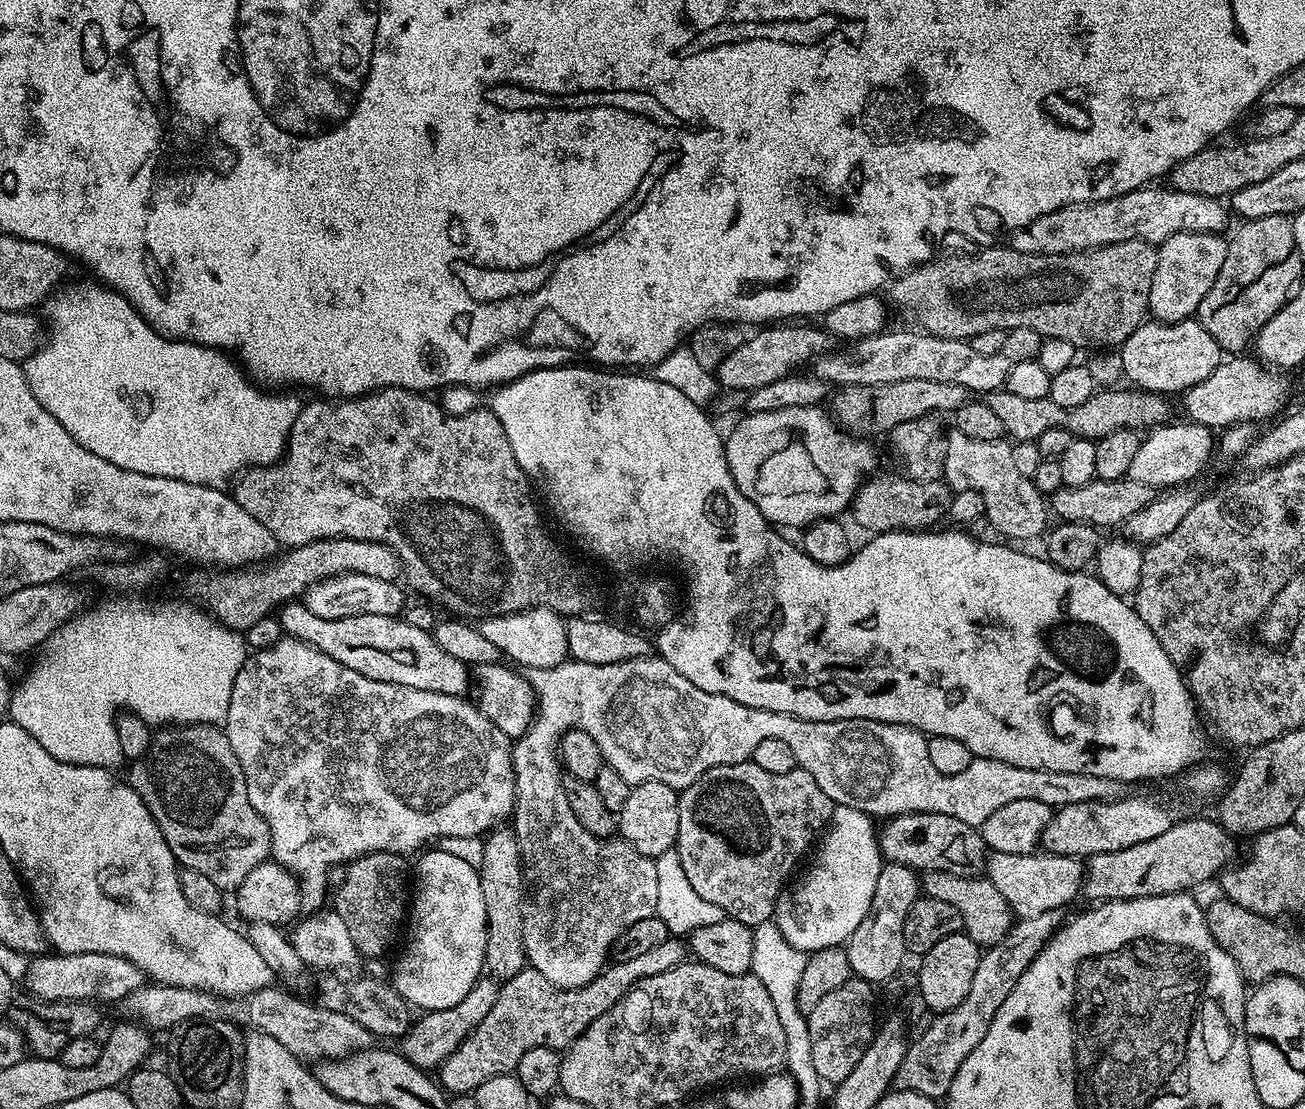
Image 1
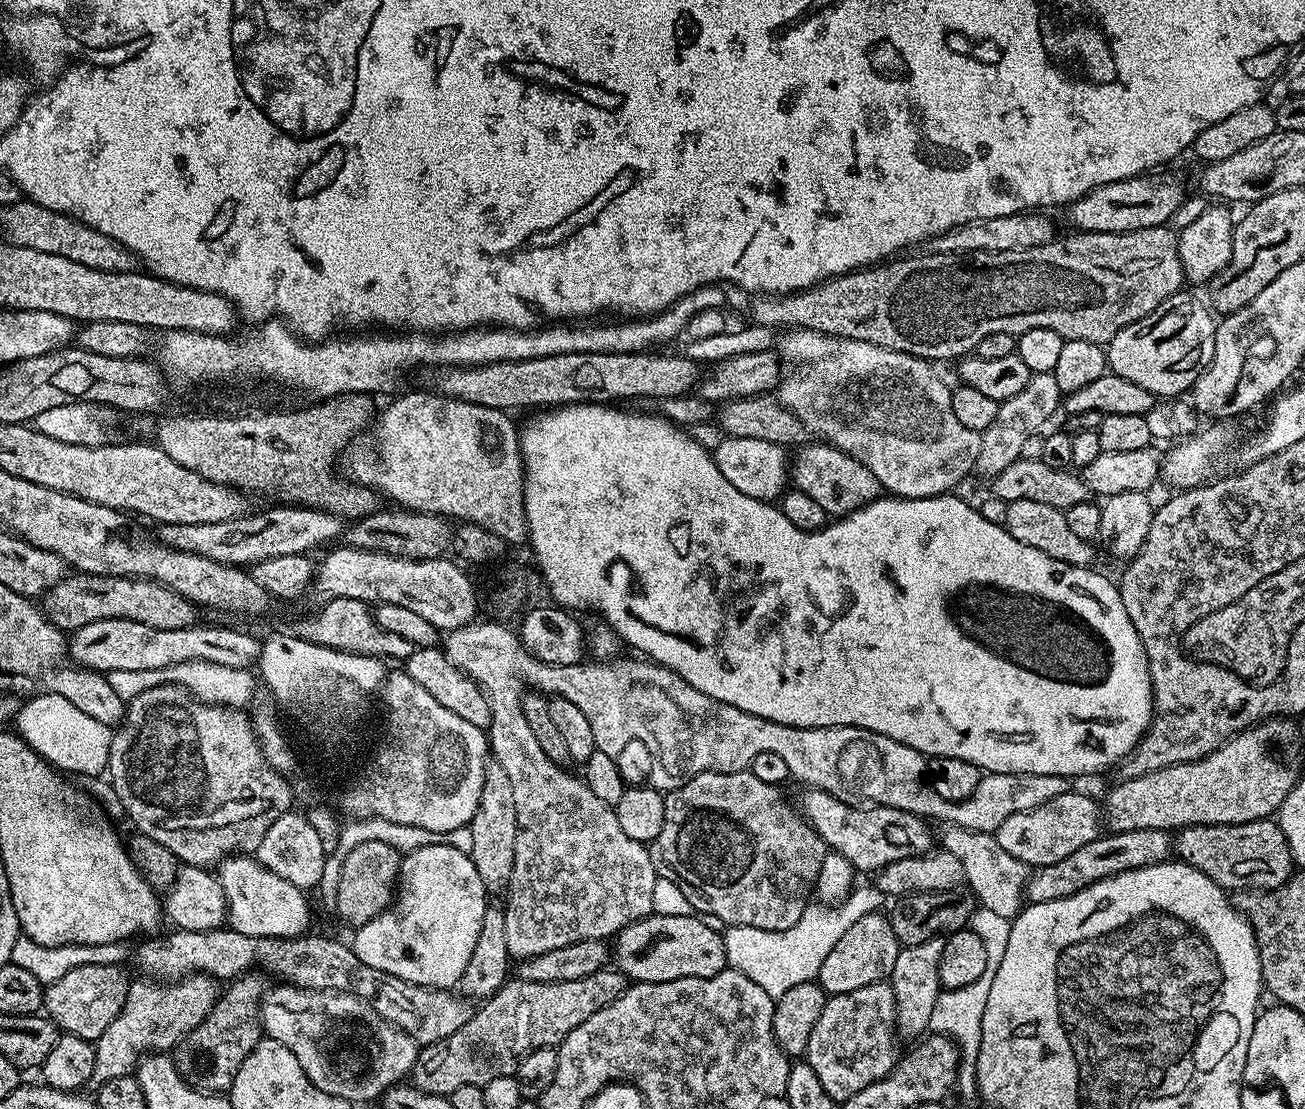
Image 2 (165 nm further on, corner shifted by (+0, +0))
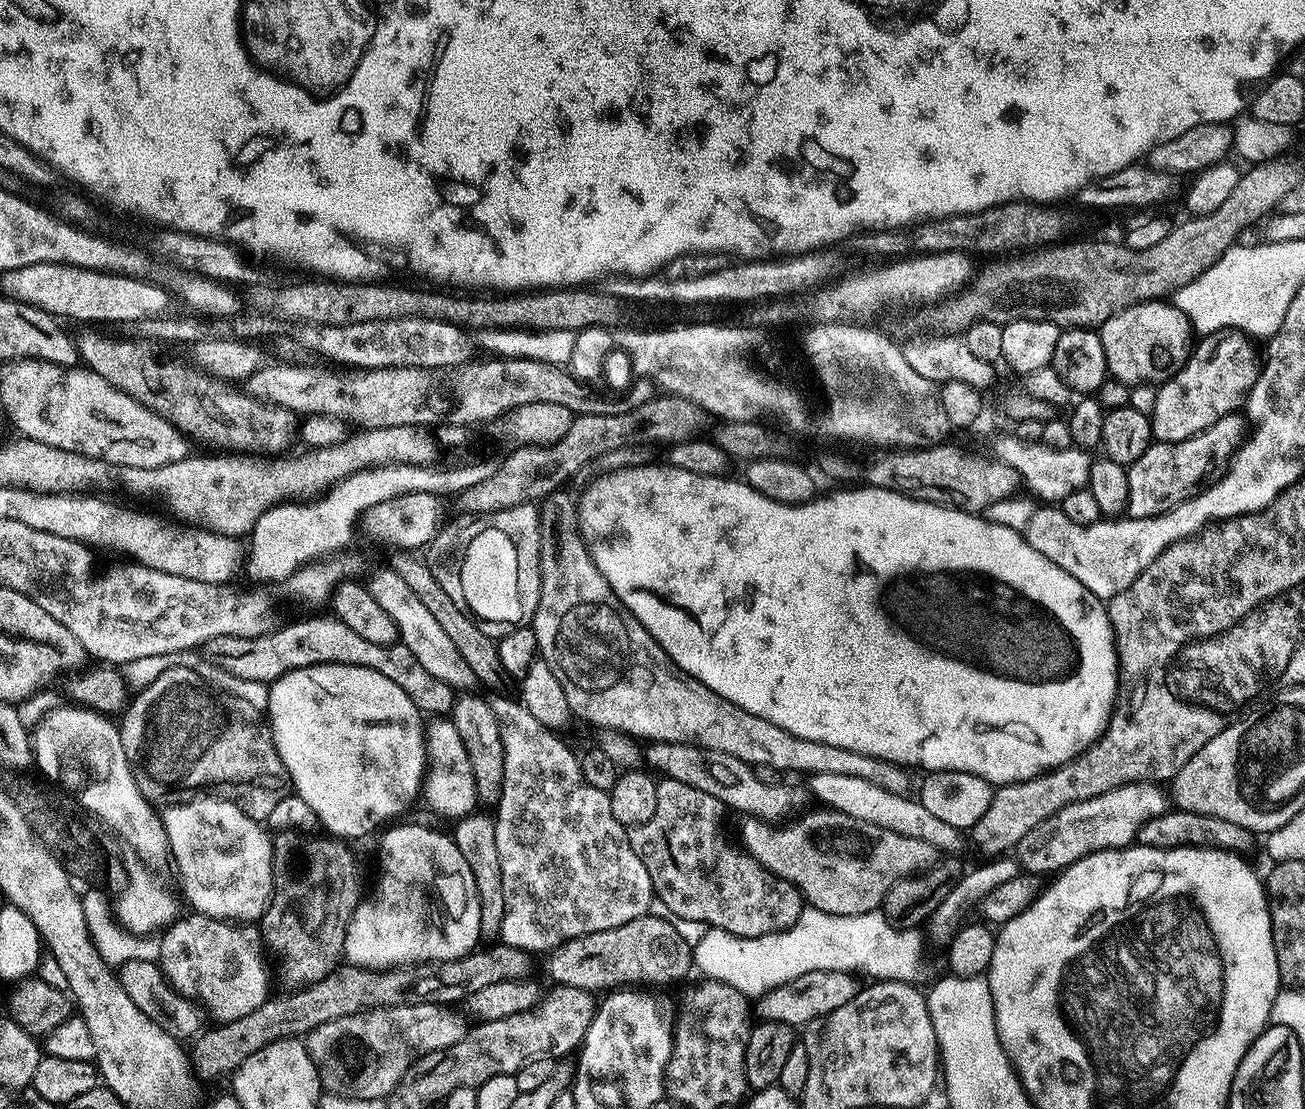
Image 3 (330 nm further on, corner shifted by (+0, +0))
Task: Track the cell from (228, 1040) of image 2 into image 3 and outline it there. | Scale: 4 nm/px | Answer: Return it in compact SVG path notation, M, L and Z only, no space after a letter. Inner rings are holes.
M295 833L275 837L272 845L272 901L258 921L262 944L280 959L280 980L288 990L299 990L314 982L322 982L341 963L350 918L362 899L356 878L356 860L349 848L336 838L300 841Z

